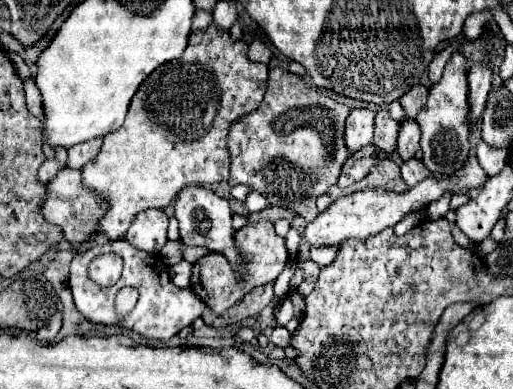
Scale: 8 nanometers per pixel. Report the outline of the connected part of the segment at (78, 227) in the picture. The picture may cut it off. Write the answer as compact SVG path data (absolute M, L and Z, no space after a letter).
M63 167L53 181L47 183L47 197L41 203L41 215L63 229L63 235L69 243L81 243L95 237L97 233L97 221L105 213L107 203L97 197L93 191L87 191L81 187L81 171Z

